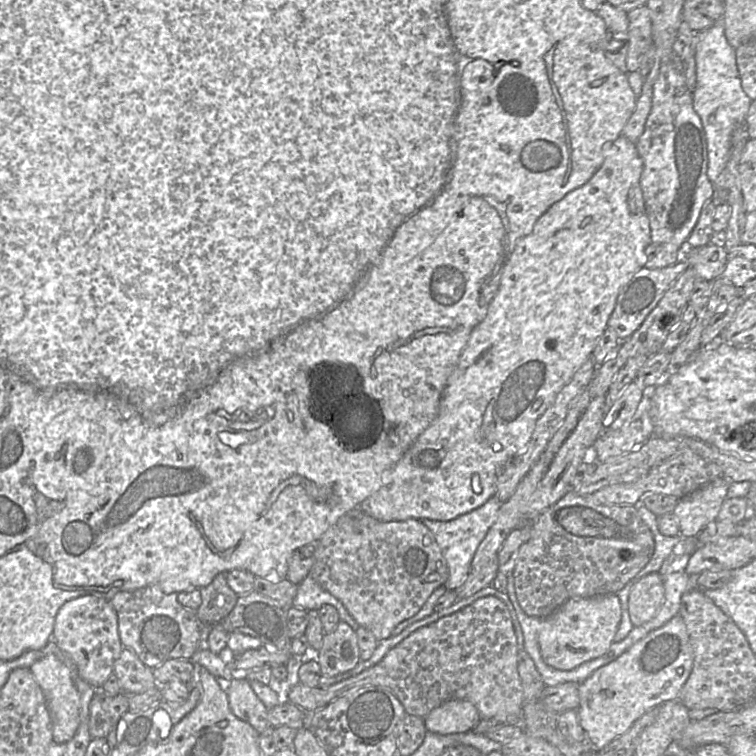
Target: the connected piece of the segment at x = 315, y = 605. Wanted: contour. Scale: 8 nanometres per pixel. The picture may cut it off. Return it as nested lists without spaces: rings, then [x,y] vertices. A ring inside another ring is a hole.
[[[307,575],[297,586],[294,607],[310,611],[319,610],[323,605],[329,604],[337,609],[340,619],[348,623],[354,631],[360,627],[342,602],[324,590],[312,576]]]

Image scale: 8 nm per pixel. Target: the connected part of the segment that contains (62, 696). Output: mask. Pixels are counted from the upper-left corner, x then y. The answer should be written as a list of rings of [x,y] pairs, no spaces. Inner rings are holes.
[[[49,654],[34,662],[29,670],[45,695],[52,722],[53,741],[58,744],[70,741],[80,723],[80,694],[70,669],[56,655]]]

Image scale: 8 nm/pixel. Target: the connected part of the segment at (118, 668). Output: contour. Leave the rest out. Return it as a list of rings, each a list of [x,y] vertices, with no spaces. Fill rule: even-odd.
[[[125,647],[114,663],[114,673],[122,692],[127,695],[141,694],[158,685],[153,669],[147,667],[134,652]]]

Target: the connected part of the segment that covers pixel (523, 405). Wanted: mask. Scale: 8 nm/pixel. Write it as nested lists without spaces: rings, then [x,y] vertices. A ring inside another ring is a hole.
[[[620,136],[605,150],[605,159],[601,167],[584,185],[567,193],[560,201],[554,203],[535,222],[532,232],[519,239],[506,261],[498,290],[490,302],[483,320],[472,330],[459,361],[446,384],[434,421],[416,438],[401,459],[383,475],[381,488],[365,499],[359,510],[381,522],[405,521],[408,519],[430,519],[451,521],[469,513],[495,496],[497,491],[497,469],[529,443],[536,422],[554,403],[560,390],[572,379],[580,366],[591,357],[594,348],[608,326],[608,320],[615,309],[621,289],[641,268],[645,267],[646,248],[651,243],[649,218],[646,213],[644,198],[640,187],[643,161],[638,154],[636,144],[625,136]]]

